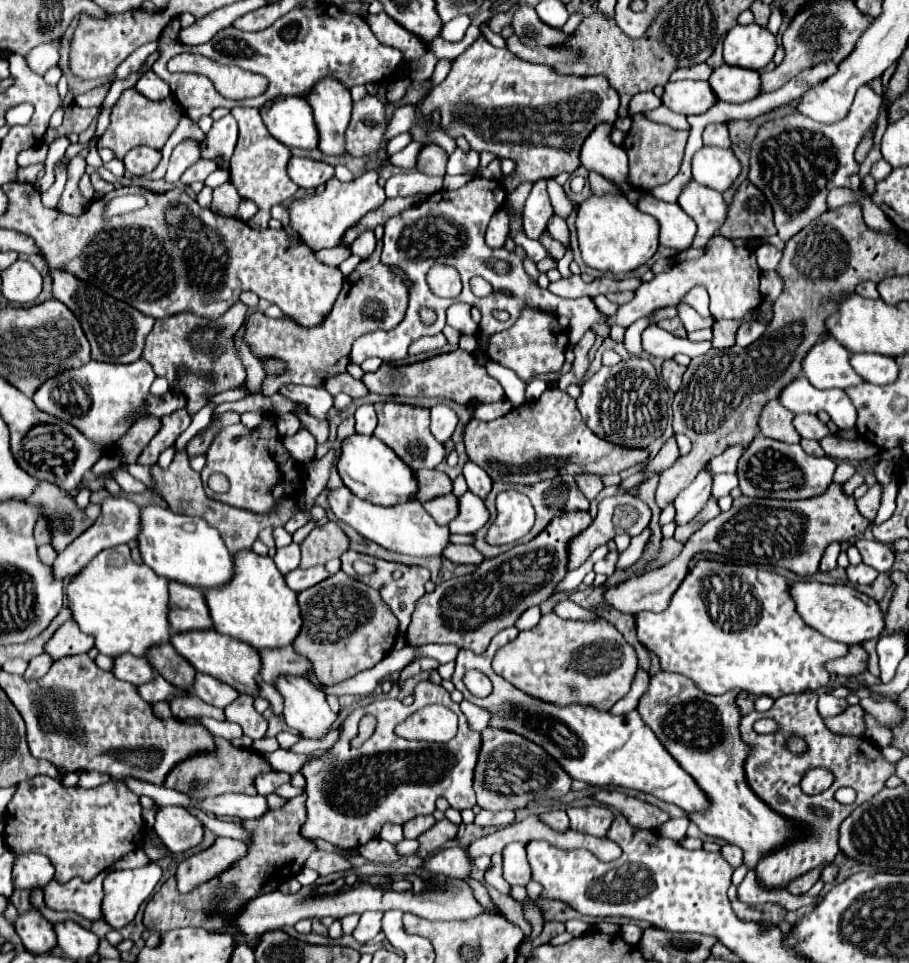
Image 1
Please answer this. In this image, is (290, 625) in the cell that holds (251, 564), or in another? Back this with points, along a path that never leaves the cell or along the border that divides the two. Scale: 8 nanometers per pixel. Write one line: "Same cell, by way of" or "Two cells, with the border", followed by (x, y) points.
Same cell, by way of (275, 599)

